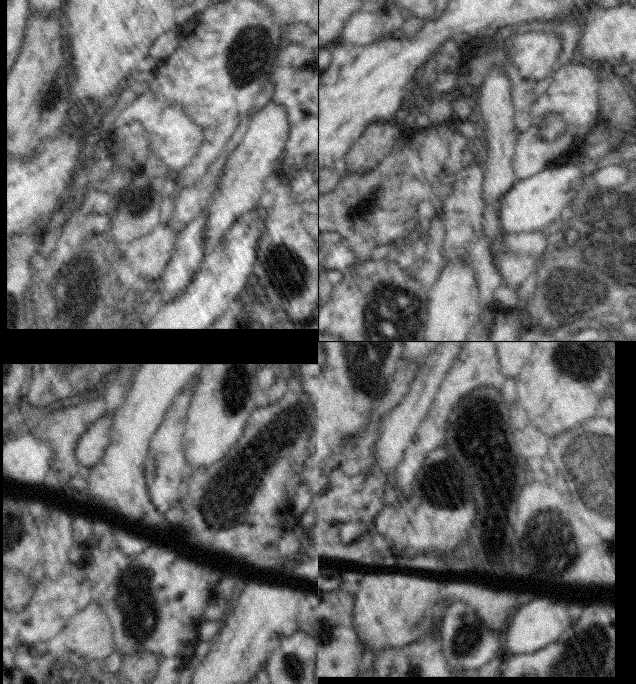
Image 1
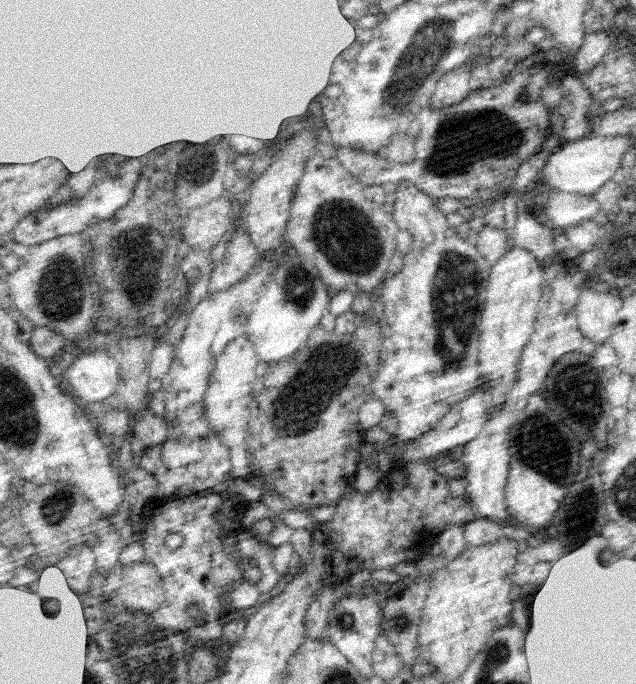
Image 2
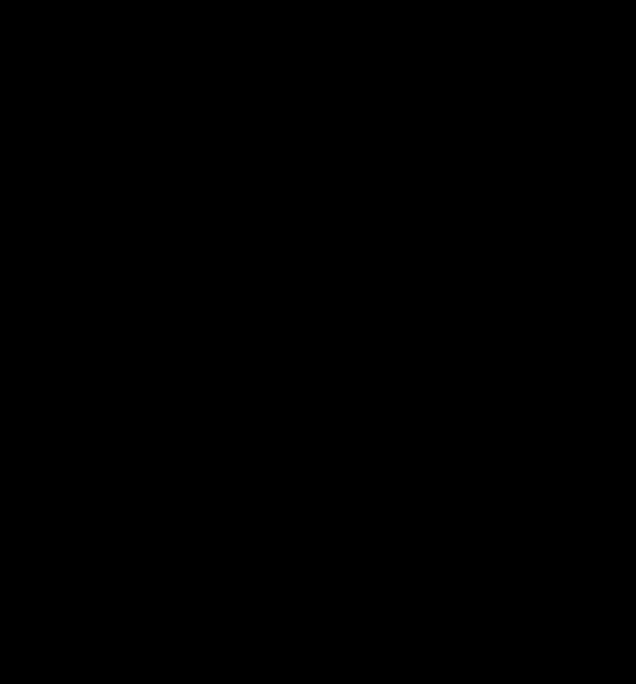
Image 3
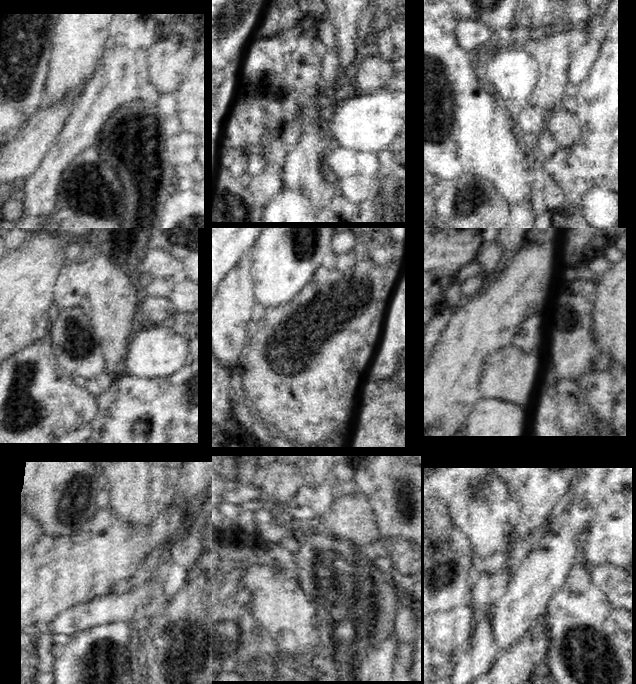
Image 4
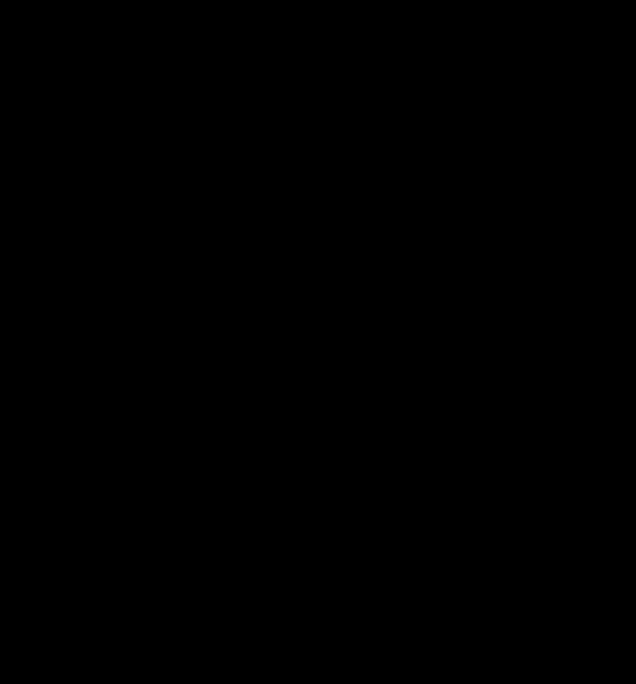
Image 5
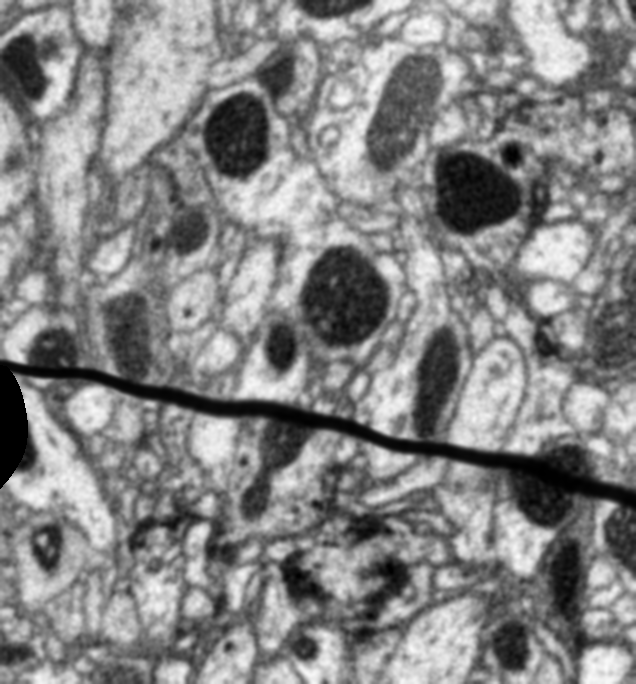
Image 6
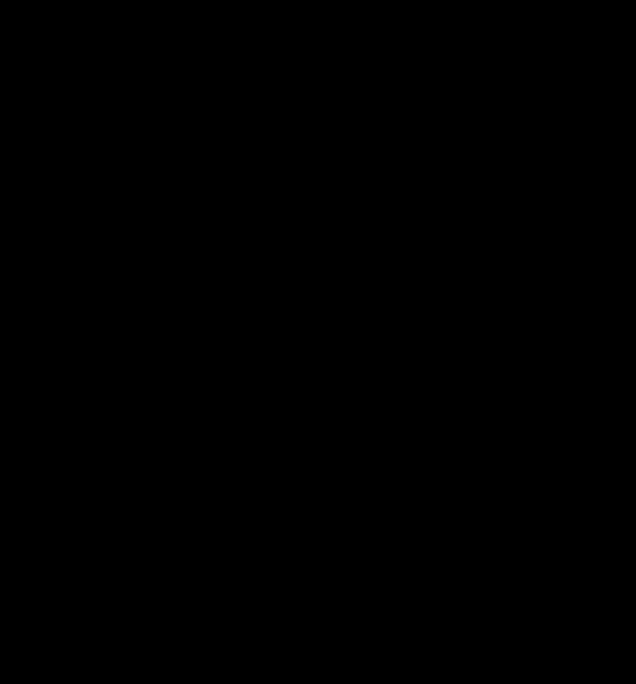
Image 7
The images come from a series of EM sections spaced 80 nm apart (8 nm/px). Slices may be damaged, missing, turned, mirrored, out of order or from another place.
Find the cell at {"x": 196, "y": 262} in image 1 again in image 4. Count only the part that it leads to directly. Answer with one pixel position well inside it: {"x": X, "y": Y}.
{"x": 477, "y": 658}

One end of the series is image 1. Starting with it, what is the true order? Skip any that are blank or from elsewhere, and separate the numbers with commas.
1, 4, 2, 6

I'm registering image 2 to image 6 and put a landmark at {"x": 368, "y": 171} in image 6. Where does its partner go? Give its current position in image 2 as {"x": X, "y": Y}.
{"x": 368, "y": 127}

